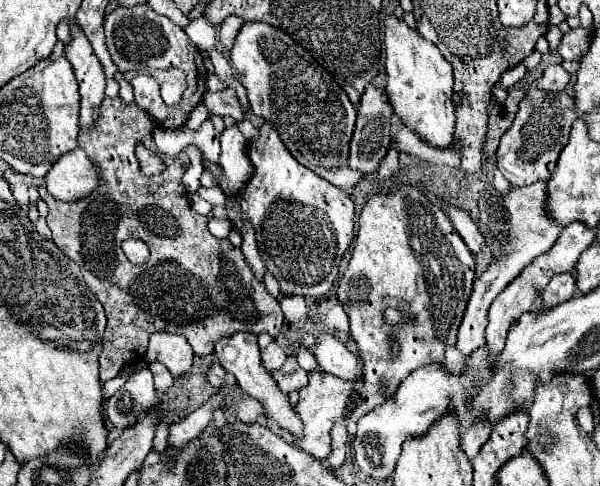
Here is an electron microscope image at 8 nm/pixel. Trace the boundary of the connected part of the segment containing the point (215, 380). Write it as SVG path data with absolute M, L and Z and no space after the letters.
M215 362L215 364L211 364L209 366L209 370L207 370L207 382L211 384L211 386L215 386L215 388L219 388L219 386L223 386L225 384L225 370L223 370L223 366L219 364L219 362Z

